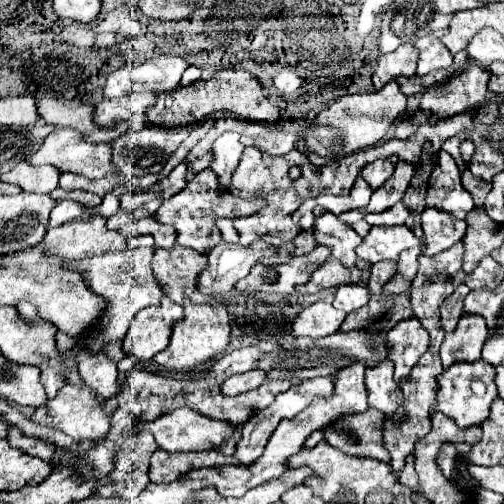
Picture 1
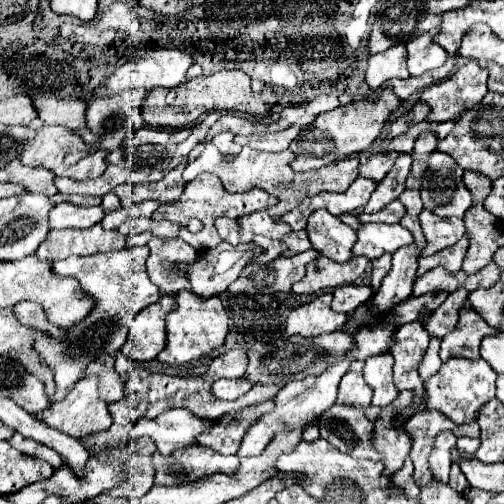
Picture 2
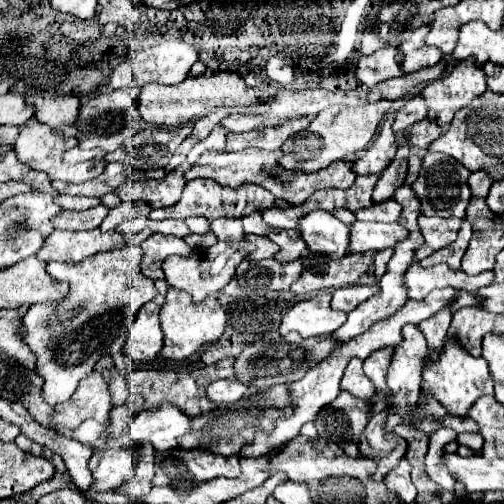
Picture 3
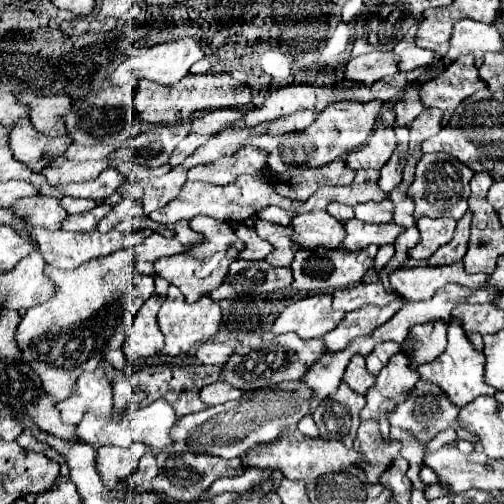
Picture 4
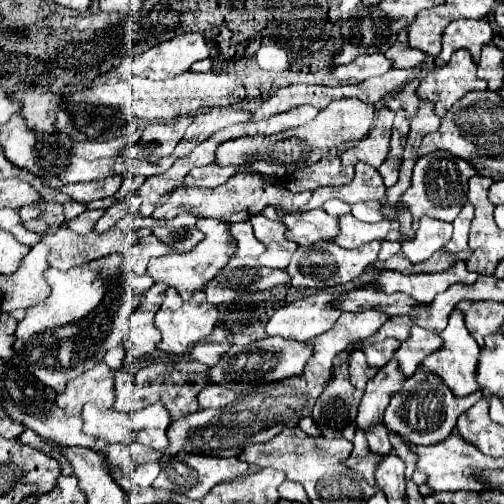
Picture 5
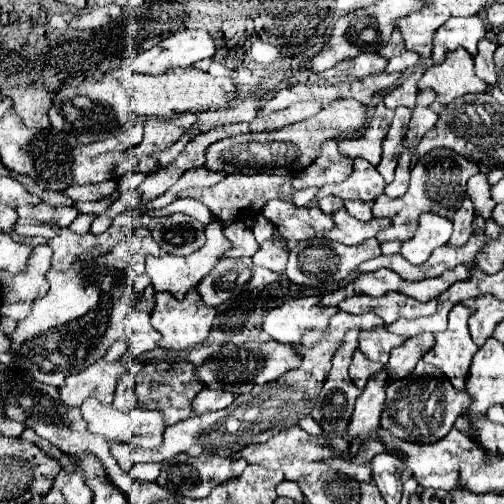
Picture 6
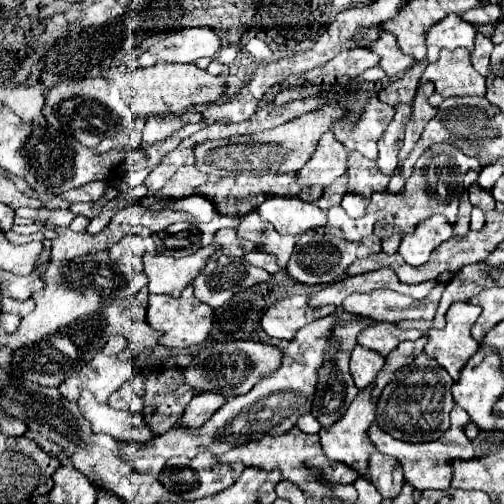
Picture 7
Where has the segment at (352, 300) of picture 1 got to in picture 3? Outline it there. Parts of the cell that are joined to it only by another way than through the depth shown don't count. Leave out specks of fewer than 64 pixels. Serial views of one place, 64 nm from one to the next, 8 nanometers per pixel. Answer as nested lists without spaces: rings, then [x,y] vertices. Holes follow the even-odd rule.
[[[378,284],[338,288],[338,290],[334,292],[334,296],[332,296],[332,308],[334,308],[334,310],[342,310],[342,312],[350,312],[350,310],[354,310],[358,304],[362,304],[364,300],[368,300],[370,296],[376,296],[376,292],[380,292]]]

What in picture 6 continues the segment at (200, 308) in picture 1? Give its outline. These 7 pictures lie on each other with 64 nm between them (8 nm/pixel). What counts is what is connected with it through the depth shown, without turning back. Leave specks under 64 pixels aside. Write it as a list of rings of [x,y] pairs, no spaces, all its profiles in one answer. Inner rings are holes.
[[[192,290],[186,294],[184,300],[174,298],[169,292],[156,293],[156,310],[152,314],[152,326],[162,334],[158,346],[166,350],[186,350],[194,344],[200,344],[206,340],[212,322],[216,316],[216,308],[206,306],[198,294],[198,290]]]

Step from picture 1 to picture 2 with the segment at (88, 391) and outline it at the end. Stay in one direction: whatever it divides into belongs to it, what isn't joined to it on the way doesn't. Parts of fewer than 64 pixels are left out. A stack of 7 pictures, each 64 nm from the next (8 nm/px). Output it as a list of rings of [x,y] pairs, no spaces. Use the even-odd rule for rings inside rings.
[[[82,378],[82,380],[78,380],[68,390],[68,396],[64,396],[64,400],[50,404],[50,408],[40,412],[40,416],[36,416],[36,418],[46,422],[48,426],[54,426],[60,432],[64,432],[68,436],[76,436],[76,438],[88,436],[88,434],[94,434],[94,432],[104,432],[112,424],[112,416],[108,412],[108,404],[100,398],[96,378]]]

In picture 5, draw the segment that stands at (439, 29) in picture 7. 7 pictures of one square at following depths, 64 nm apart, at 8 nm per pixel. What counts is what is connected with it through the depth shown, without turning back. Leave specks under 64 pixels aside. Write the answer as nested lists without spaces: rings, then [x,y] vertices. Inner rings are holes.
[[[454,20],[448,24],[442,36],[442,52],[438,54],[440,62],[448,62],[450,54],[464,48],[472,54],[474,62],[480,60],[480,48],[494,44],[494,30],[488,20]]]

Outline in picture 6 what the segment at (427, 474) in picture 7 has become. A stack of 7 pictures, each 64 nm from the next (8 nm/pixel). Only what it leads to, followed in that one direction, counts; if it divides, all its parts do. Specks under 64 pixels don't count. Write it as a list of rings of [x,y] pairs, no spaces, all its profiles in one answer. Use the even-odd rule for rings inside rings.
[[[380,428],[378,430],[380,438],[384,440],[384,444],[388,446],[388,450],[402,450],[404,452],[404,462],[406,468],[412,472],[412,476],[418,480],[420,486],[424,488],[442,488],[442,490],[456,490],[460,488],[460,464],[468,462],[468,464],[480,464],[486,460],[486,452],[476,444],[470,442],[470,438],[466,434],[460,434],[460,430],[452,428],[444,440],[438,440],[436,444],[412,444],[408,440],[400,440],[396,436],[392,436],[388,430]]]

